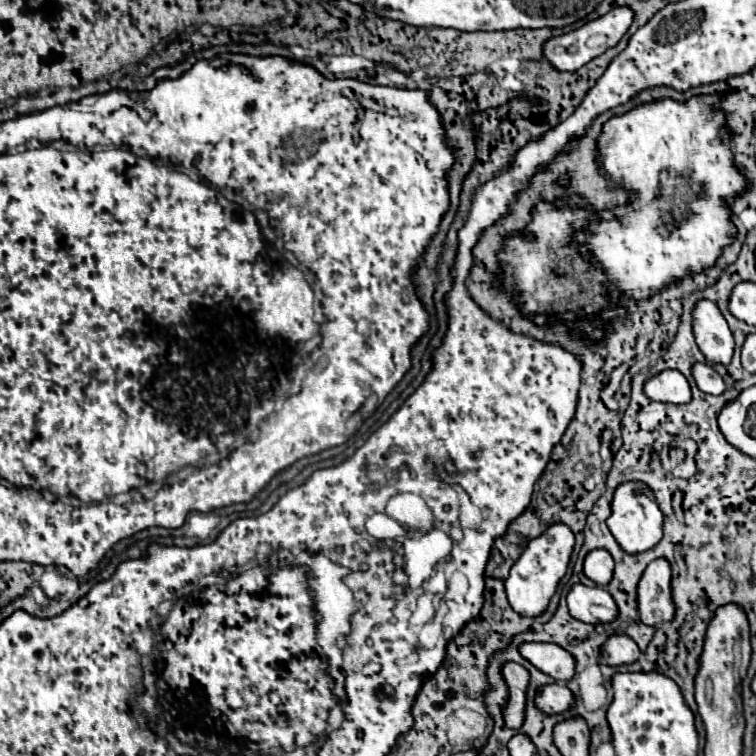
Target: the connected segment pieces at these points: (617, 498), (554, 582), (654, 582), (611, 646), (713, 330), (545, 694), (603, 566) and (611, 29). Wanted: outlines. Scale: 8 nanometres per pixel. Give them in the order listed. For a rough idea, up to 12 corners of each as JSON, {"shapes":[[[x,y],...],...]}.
{"shapes":[[[622,483],[608,529],[630,553],[662,539],[662,511],[644,483]],[[556,523],[526,545],[506,579],[522,617],[546,611],[574,533]],[[654,559],[638,583],[644,625],[672,621],[670,561]],[[612,635],[600,663],[634,663],[640,649],[628,635]],[[698,301],[694,335],[710,363],[728,365],[732,331],[712,301]],[[564,683],[540,689],[536,705],[548,715],[572,709],[576,699]],[[604,549],[584,559],[584,573],[598,587],[614,575],[614,559]],[[616,7],[542,53],[556,71],[576,71],[614,47],[634,13]]]}

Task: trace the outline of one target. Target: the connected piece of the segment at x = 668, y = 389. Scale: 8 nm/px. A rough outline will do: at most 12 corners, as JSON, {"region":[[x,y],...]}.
{"region":[[680,371],[650,377],[644,393],[654,401],[682,405],[692,399]]}

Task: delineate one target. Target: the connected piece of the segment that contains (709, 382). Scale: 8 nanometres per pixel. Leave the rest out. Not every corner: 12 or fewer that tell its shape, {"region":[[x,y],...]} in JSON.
{"region":[[696,363],[696,385],[710,395],[726,389],[724,379],[706,363]]}

